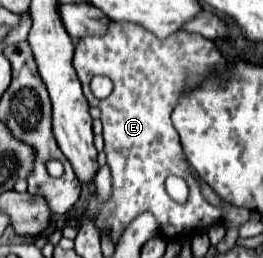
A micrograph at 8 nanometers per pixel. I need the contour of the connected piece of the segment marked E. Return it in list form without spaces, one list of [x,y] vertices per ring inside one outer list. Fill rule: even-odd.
[[[112,22],[106,36],[82,38],[78,42],[76,52],[74,52],[74,68],[76,68],[78,78],[82,82],[84,96],[88,98],[88,104],[98,106],[102,110],[104,142],[106,142],[104,152],[106,152],[108,166],[112,170],[112,180],[114,180],[110,202],[100,204],[98,200],[92,200],[90,206],[88,206],[86,216],[94,214],[98,218],[98,226],[108,224],[112,228],[112,232],[110,232],[112,242],[118,240],[118,234],[122,234],[124,226],[128,226],[142,210],[150,210],[158,218],[160,230],[166,236],[166,240],[180,240],[184,230],[190,230],[194,234],[196,230],[204,230],[204,228],[214,226],[216,222],[222,222],[222,218],[224,218],[222,210],[210,206],[204,200],[198,182],[192,178],[192,174],[188,170],[188,162],[186,162],[184,154],[180,154],[180,140],[178,140],[178,134],[176,134],[176,130],[172,126],[172,120],[170,120],[170,114],[172,114],[172,110],[174,110],[174,106],[180,98],[182,88],[194,88],[200,82],[200,78],[206,78],[216,68],[218,70],[226,68],[226,60],[218,52],[216,44],[212,40],[200,36],[200,34],[190,34],[190,32],[176,32],[170,38],[160,40],[160,38],[156,38],[154,34],[150,34],[146,28],[142,28],[138,24]],[[98,74],[104,74],[114,82],[112,94],[104,100],[98,100],[90,92],[90,84],[88,84]],[[168,174],[174,174],[174,176],[180,176],[180,178],[186,180],[186,184],[190,188],[190,196],[184,204],[176,204],[168,196],[168,192],[164,188],[164,180],[168,178]]]

